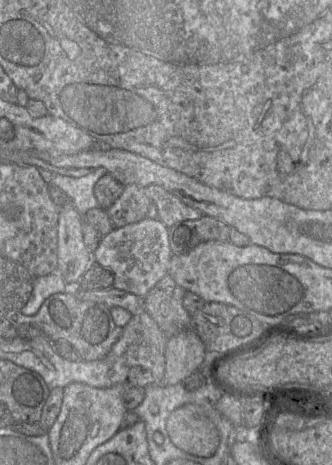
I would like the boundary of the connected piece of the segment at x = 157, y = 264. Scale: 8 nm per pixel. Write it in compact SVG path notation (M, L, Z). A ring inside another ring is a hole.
M145 219L114 228L102 237L93 252L93 259L114 275L113 287L145 298L149 291L166 275L173 254L170 249L168 227L159 219Z

